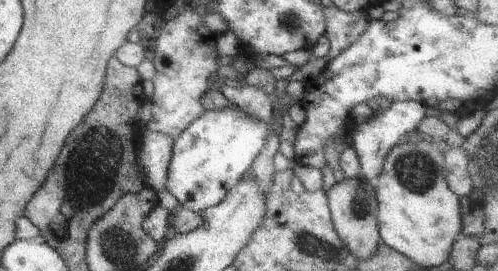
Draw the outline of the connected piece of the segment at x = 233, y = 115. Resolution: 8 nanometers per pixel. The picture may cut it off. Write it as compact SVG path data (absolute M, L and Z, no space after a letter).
M233 103L218 111L206 110L174 140L166 190L183 208L198 213L218 205L238 185L257 155L266 147L269 131L268 123L241 113Z

